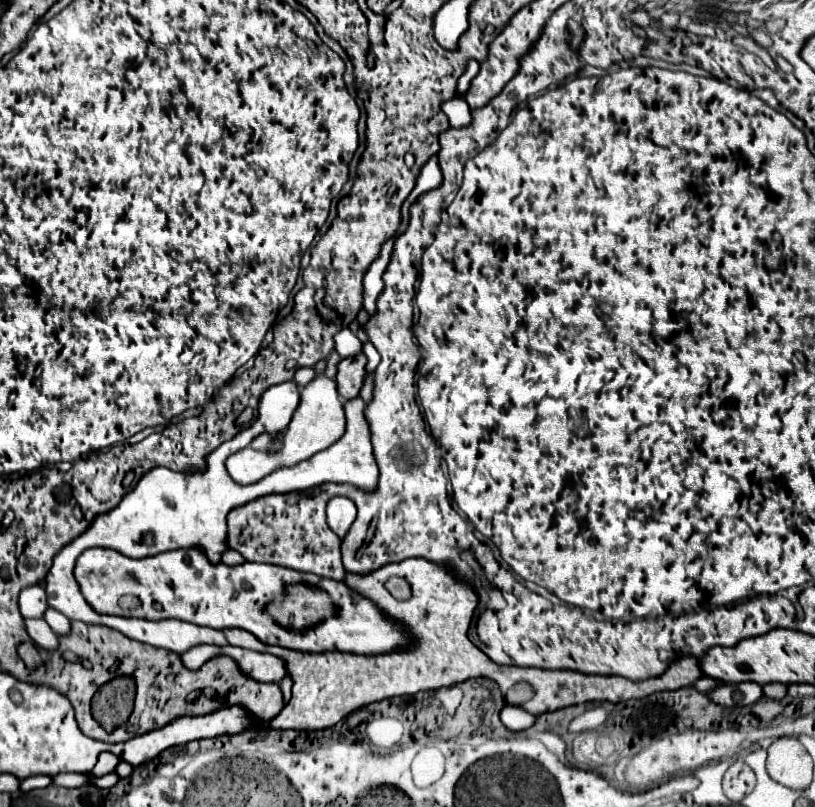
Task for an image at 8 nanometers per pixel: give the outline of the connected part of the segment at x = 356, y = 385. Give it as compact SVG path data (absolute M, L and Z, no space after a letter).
M356 355L340 361L336 383L338 383L338 393L342 395L344 401L358 397L366 377L366 363L368 363L366 355Z

